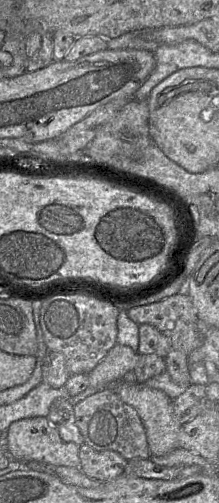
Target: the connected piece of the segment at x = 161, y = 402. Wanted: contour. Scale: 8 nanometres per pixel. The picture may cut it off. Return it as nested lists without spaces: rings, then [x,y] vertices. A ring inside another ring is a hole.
[[[120,382],[112,388],[123,402],[137,411],[146,432],[151,456],[163,456],[177,448],[182,425],[174,417],[172,400],[163,391],[144,383]]]

